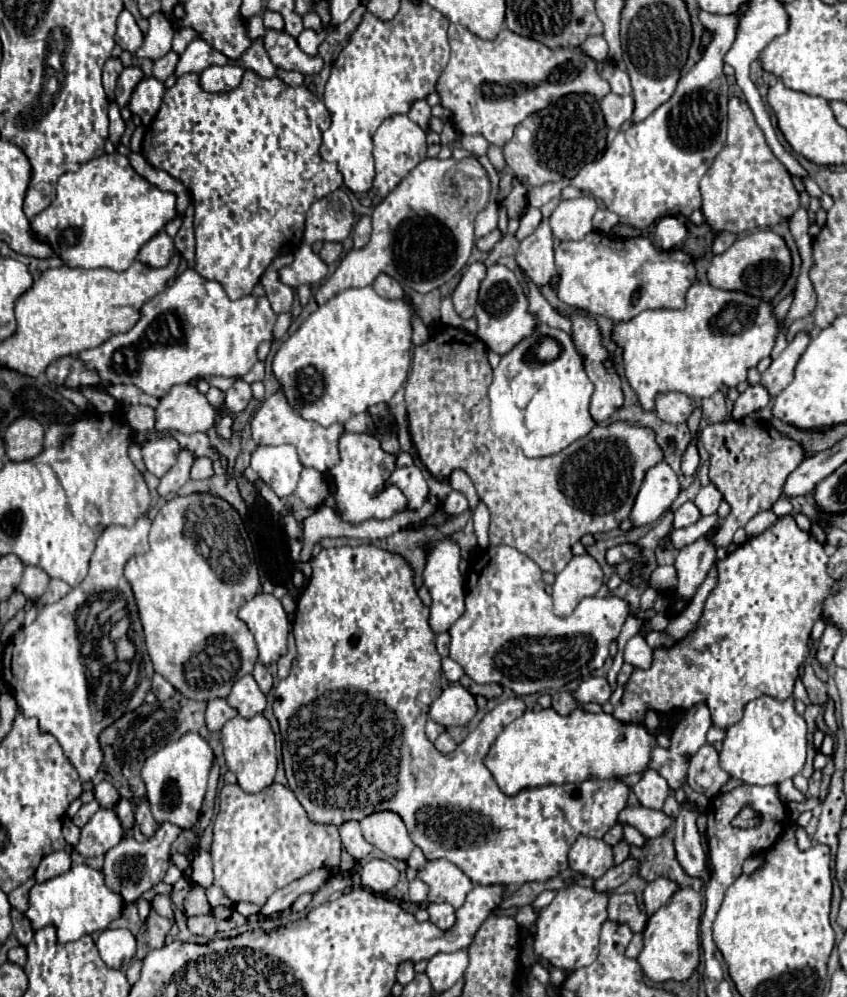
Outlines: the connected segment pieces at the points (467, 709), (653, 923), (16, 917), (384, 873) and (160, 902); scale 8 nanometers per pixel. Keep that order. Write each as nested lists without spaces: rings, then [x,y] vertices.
[[[451,683],[443,693],[433,701],[429,717],[443,727],[467,725],[477,713],[475,697],[461,687],[459,683]]]
[[[691,887],[679,889],[671,895],[671,899],[655,911],[643,931],[643,951],[637,961],[643,973],[655,981],[687,981],[699,965],[699,921],[701,921],[701,895]]]
[[[17,909],[11,911],[11,919],[13,919],[13,933],[19,937],[19,943],[25,947],[33,939],[33,929],[29,921],[25,919],[25,915],[19,913]]]
[[[371,859],[361,871],[363,871],[363,885],[375,893],[387,893],[399,881],[399,869],[383,859]]]
[[[155,897],[155,899],[151,901],[151,905],[155,907],[155,911],[157,911],[161,917],[167,917],[167,919],[173,921],[173,905],[171,905],[171,901],[169,901],[167,897]]]

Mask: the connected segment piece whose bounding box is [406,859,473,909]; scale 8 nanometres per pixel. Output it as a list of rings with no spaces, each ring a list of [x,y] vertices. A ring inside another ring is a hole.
[[[447,859],[427,861],[425,869],[413,871],[407,868],[406,876],[408,881],[423,879],[429,885],[429,901],[431,903],[449,903],[455,909],[465,903],[467,893],[473,889],[471,879],[453,863]]]

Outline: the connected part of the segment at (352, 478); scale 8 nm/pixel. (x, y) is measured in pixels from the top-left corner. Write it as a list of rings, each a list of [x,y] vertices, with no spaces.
[[[343,431],[339,439],[339,457],[339,463],[327,471],[327,477],[333,487],[335,511],[345,523],[359,525],[367,519],[389,519],[407,509],[407,497],[397,485],[389,483],[389,475],[397,469],[397,457],[381,451],[381,443],[377,443],[375,435]]]

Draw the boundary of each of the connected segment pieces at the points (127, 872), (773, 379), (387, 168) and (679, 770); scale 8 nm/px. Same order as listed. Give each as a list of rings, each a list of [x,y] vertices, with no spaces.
[[[165,823],[157,829],[157,833],[147,843],[139,843],[133,837],[125,837],[117,847],[113,847],[105,853],[103,867],[101,867],[101,871],[105,875],[105,885],[113,893],[121,895],[125,905],[137,903],[145,891],[149,891],[155,883],[163,881],[165,871],[169,869],[169,863],[171,863],[169,845],[175,841],[175,837],[179,833],[181,833],[179,827],[175,827],[171,823]]]
[[[799,331],[793,337],[793,341],[787,345],[787,349],[761,375],[761,383],[769,389],[769,393],[773,397],[793,381],[795,365],[799,363],[801,355],[805,353],[805,347],[809,345],[809,341],[811,341],[811,335],[807,331]]]
[[[393,115],[385,119],[373,135],[373,157],[377,171],[373,193],[379,197],[389,195],[389,191],[393,191],[393,187],[397,187],[397,183],[401,183],[401,179],[405,179],[405,175],[409,175],[409,171],[417,167],[417,163],[421,163],[421,159],[425,159],[425,151],[425,131],[417,127],[417,123],[413,123],[407,115]]]
[[[697,703],[679,719],[671,735],[669,749],[661,749],[659,745],[653,747],[649,767],[659,771],[671,789],[679,789],[683,785],[687,775],[687,761],[705,743],[705,735],[711,725],[713,721],[709,707],[705,703]]]

